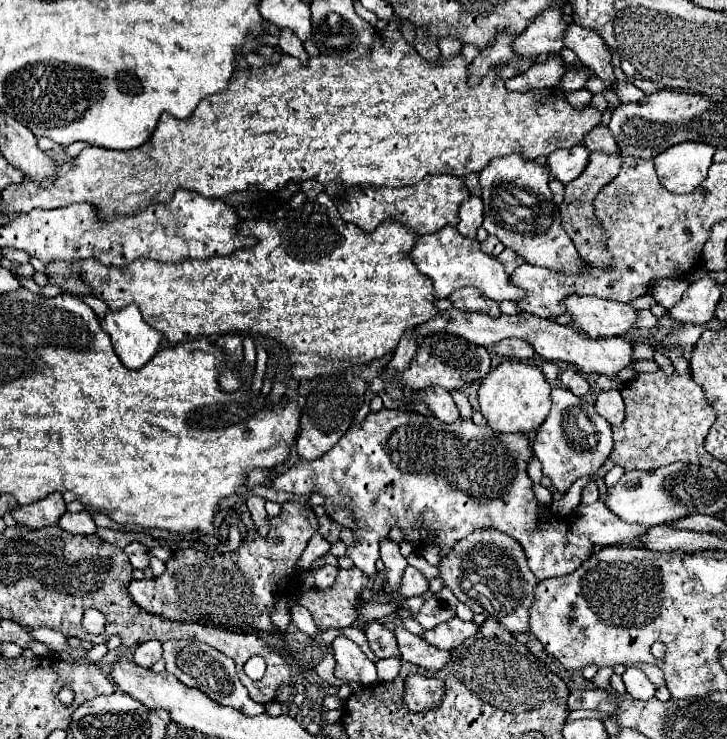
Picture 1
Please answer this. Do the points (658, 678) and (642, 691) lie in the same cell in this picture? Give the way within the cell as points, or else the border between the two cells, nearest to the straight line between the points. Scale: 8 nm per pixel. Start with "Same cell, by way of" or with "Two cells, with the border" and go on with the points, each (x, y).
Two cells, with the border (635, 665), (636, 668), (640, 668), (640, 670), (642, 670), (642, 672), (646, 674), (646, 676), (650, 679), (650, 682), (654, 684), (656, 689)

